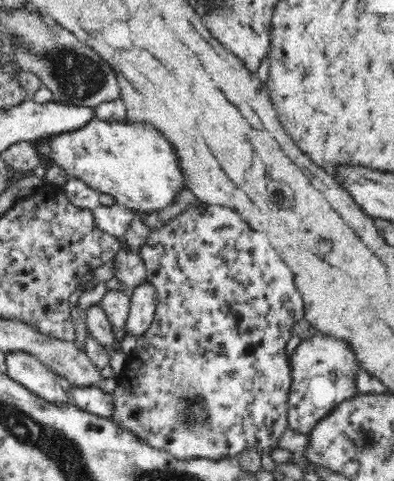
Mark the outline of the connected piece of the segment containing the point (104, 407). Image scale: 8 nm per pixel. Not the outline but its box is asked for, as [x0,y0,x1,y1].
[69,384,112,418]

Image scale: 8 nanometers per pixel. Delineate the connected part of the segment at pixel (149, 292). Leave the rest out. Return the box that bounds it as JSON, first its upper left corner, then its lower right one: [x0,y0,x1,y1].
[122,282,156,338]

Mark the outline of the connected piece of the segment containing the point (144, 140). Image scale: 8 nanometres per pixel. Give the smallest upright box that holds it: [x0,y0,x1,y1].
[31,119,184,212]

